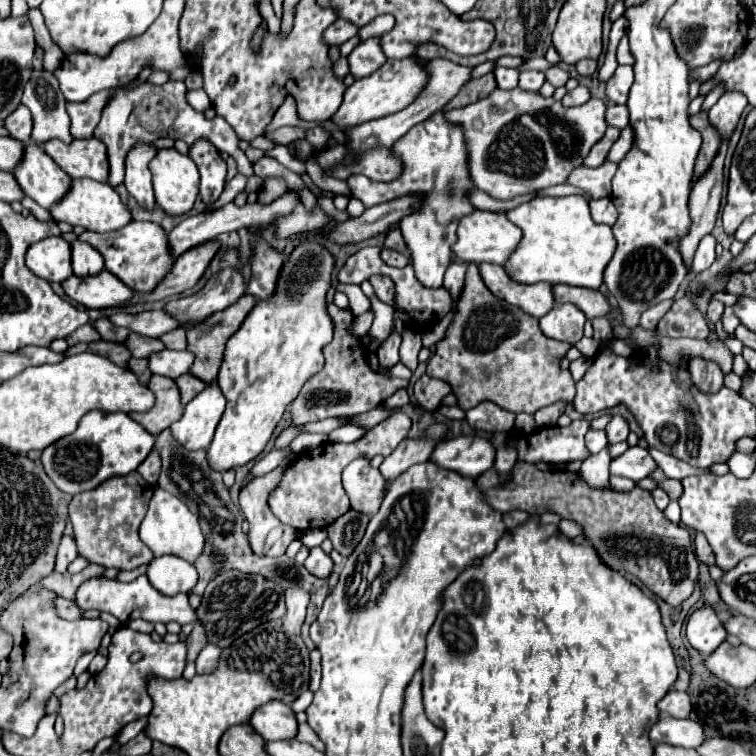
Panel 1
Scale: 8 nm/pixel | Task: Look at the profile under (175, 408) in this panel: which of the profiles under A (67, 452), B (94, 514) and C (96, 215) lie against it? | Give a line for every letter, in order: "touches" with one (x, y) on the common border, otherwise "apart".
A: touches (141, 425)
B: apart
C: apart

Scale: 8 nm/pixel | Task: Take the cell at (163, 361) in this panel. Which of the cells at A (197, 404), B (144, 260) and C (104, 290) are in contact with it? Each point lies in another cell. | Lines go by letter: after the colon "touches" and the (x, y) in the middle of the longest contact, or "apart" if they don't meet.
A: apart
B: apart
C: apart

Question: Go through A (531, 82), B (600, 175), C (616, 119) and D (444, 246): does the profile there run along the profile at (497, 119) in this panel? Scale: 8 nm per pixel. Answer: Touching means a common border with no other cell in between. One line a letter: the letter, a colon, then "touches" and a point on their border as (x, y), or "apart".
A: touches (527, 89)
B: touches (572, 172)
C: touches (605, 115)
D: touches (465, 146)

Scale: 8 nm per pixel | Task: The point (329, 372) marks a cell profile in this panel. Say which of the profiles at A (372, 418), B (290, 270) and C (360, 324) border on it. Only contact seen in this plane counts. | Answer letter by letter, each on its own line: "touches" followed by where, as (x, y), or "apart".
A: touches (365, 411)
B: touches (321, 354)
C: touches (349, 331)

